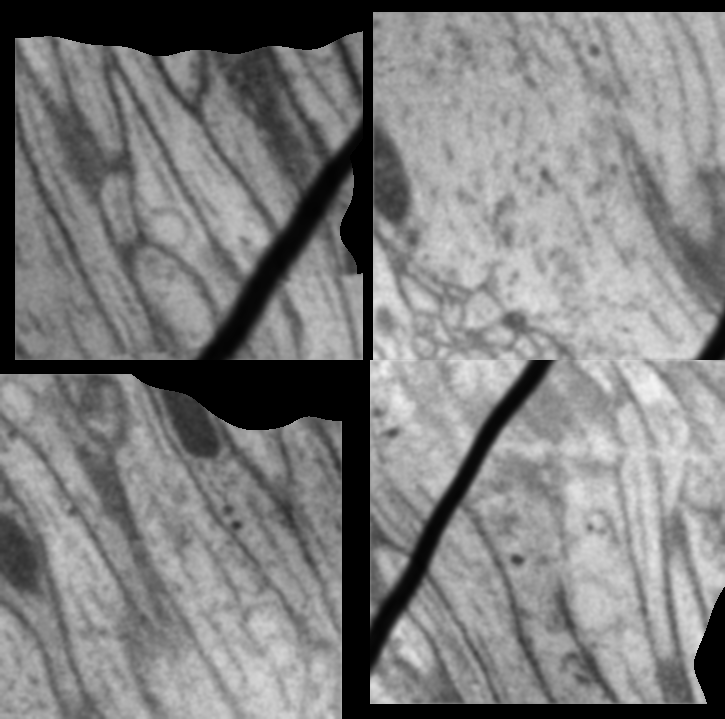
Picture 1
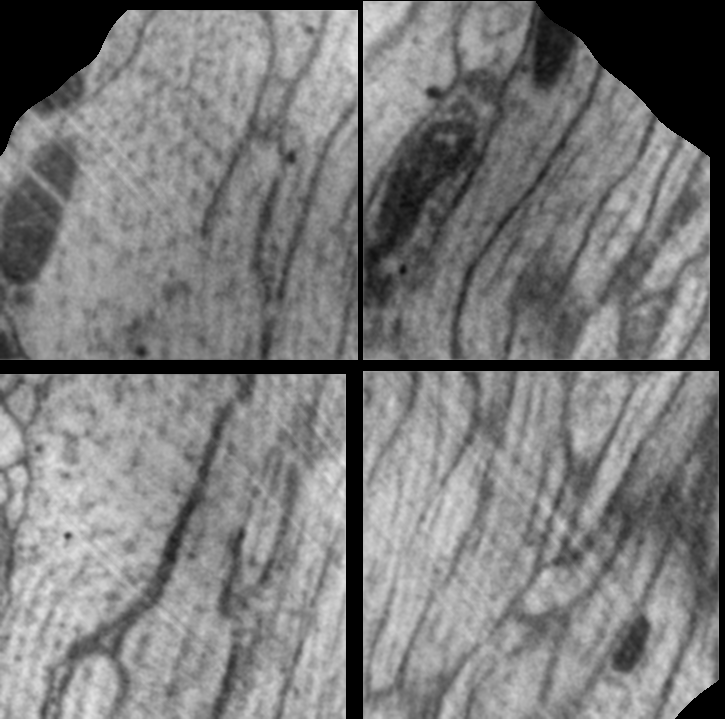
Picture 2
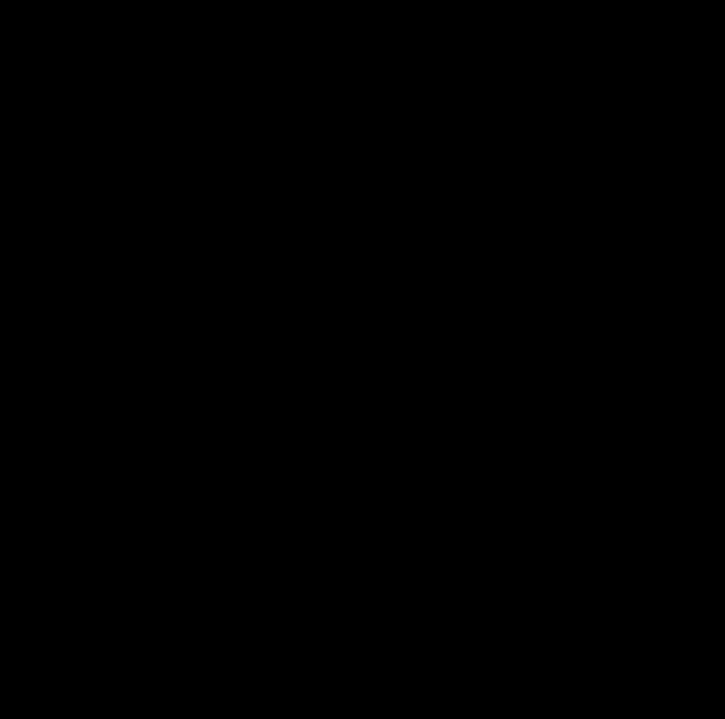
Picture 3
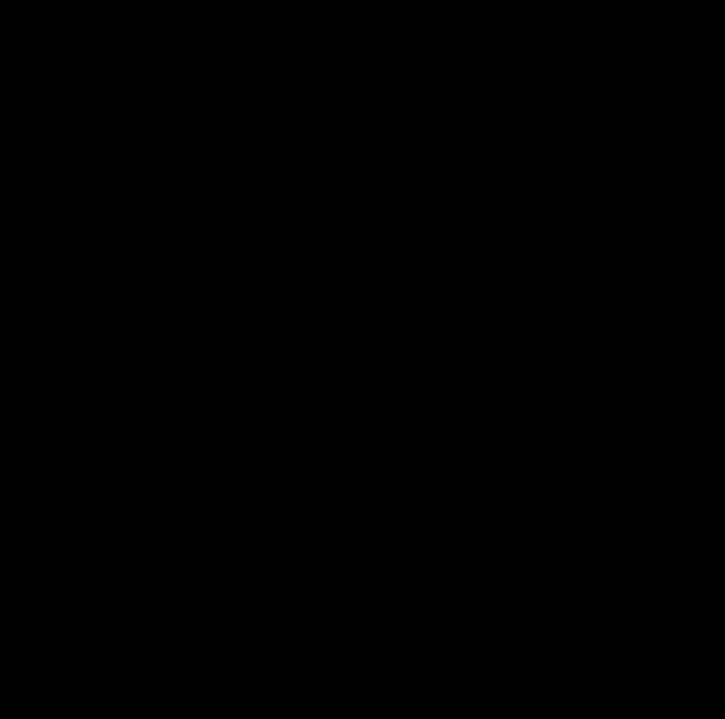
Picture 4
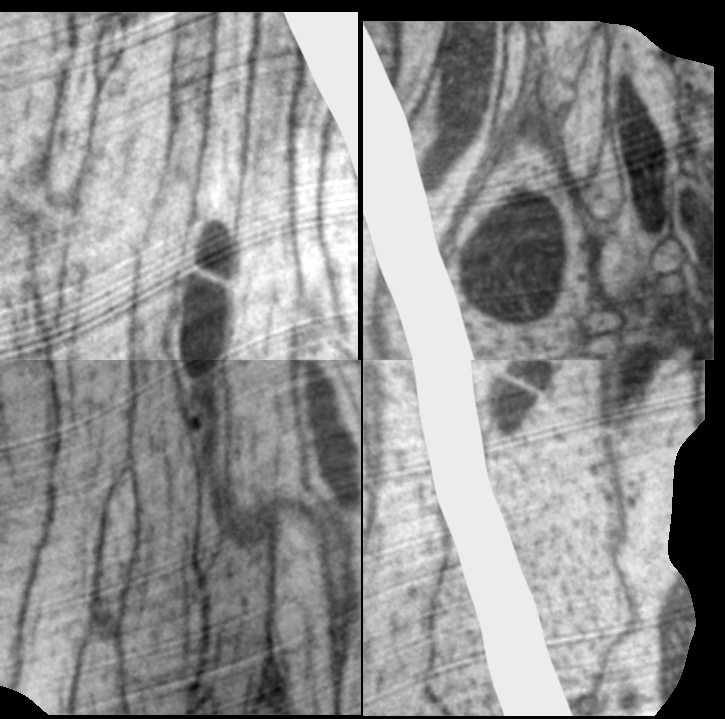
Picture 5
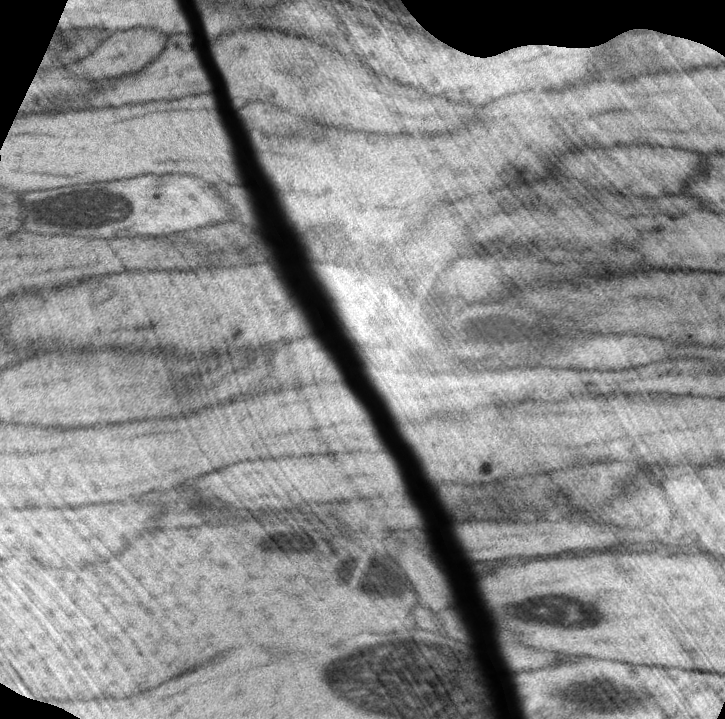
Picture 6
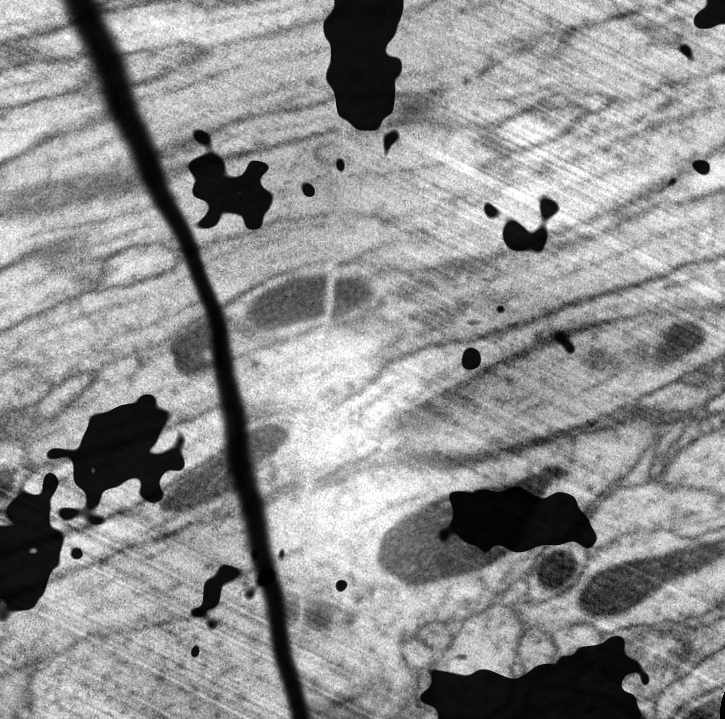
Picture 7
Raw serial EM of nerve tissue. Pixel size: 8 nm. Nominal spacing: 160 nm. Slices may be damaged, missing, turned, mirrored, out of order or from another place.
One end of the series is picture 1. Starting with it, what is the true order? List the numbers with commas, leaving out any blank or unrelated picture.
1, 2, 7, 5, 6

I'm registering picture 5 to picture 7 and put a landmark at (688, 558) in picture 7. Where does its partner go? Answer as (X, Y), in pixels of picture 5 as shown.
(625, 62)

